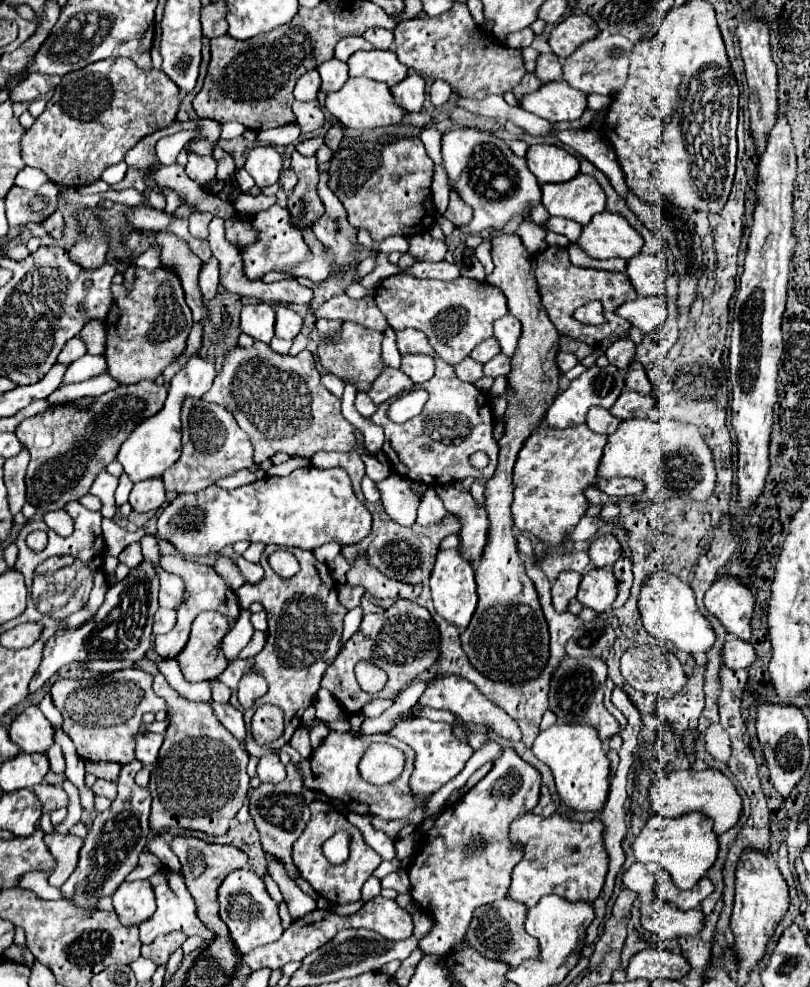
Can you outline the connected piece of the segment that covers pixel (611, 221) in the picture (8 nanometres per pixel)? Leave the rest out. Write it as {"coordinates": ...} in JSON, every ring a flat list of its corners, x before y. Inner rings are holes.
{"coordinates":[[604,210,604,212,596,214,592,218,592,222,582,228,582,234,576,240,576,244,590,258,630,260,636,254,640,254,644,240,622,214]]}

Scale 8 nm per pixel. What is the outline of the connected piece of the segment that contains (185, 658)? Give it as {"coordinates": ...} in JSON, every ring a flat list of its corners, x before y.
{"coordinates":[[202,612,192,624,186,648,175,658,188,682,218,678,228,666,222,640,230,632,230,622,220,612]]}

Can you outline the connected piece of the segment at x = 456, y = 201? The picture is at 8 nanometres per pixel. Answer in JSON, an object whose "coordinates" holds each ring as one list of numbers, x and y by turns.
{"coordinates":[[450,192,450,204,448,204,448,210,444,214,454,226,466,226,470,220,472,220,472,214,470,214,470,206,466,206,462,202,462,198,458,198,458,194]]}

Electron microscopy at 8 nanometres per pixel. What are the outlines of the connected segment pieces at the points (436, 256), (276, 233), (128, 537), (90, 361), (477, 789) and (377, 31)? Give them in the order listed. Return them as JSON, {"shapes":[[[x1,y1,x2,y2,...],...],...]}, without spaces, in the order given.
{"shapes":[[[426,232,426,234,418,234,418,236,410,238,410,250,408,252,412,256,424,260,424,262,438,262,446,254,446,244,442,240,432,238]],[[278,204,270,206,264,212,258,212,254,216,254,226,258,230,258,242,254,242,254,246,242,250,242,258,244,258,244,270,248,278,260,280,266,272,276,270,276,272,292,272,294,276,304,276,310,278,314,282,320,280,328,280,332,276,336,276,336,270,332,270,332,266,318,258,314,258,308,250,308,246,302,240,302,232,292,224,290,214,286,208,280,208]],[[108,518,102,520,102,530,104,530,106,554,110,556,118,556,130,542,138,542,144,536,144,528,138,528,136,532,128,532,120,528,114,520,108,520]],[[84,354,82,358,78,358,76,362,70,364,70,368,68,368,66,376,64,376,64,384,80,382,80,380,98,376,98,374,106,371,106,369,107,364,104,355,92,356,92,354]],[[506,748,498,760,494,760,492,770,474,786,470,788,456,804,444,808,444,812,436,818,434,828,426,834,422,834,420,844,416,852,412,854,412,860,408,864,408,876,410,876,410,896,414,902,430,912,434,924,424,934,418,942,418,950,428,956,428,954,446,954,456,942,462,942,466,936,466,930,470,926,470,920,474,916,474,910,500,900,506,896,510,888,510,874,512,868,520,862,522,858,522,848,518,844,510,842,510,822,516,820,520,814,532,812,534,806,538,804,540,796,540,772,524,762,512,748]],[[370,28,370,30,366,30,364,38,368,42,372,42,374,48,378,48,378,50,390,50,392,42,394,42,392,32,386,30,386,28]]]}

